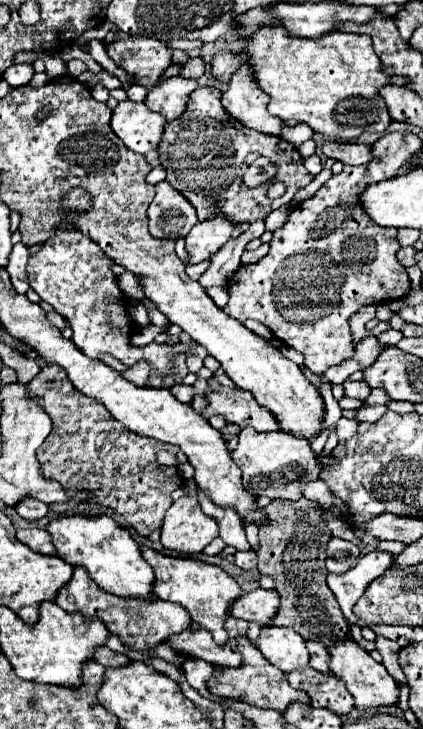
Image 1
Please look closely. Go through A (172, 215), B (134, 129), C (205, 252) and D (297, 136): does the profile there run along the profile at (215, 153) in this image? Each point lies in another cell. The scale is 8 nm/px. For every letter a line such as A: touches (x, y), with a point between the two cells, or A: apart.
A: touches (184, 197)
B: touches (162, 135)
C: touches (223, 216)
D: touches (289, 142)

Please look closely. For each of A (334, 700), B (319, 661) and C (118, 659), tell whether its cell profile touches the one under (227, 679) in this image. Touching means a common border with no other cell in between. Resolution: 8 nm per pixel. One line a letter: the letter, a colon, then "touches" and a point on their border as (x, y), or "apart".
A: touches (298, 689)
B: apart
C: apart

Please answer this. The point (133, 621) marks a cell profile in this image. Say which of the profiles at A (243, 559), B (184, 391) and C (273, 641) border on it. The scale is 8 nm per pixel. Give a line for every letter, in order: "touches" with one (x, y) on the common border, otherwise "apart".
A: apart
B: apart
C: apart

